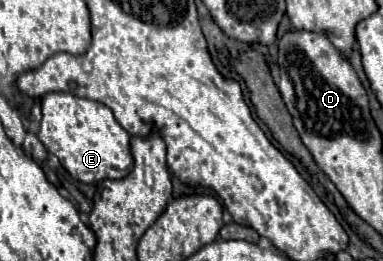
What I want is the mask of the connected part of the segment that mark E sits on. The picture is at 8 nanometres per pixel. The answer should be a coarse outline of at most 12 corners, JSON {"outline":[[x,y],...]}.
{"outline":[[42,97],[38,139],[82,183],[134,167],[112,109]]}

